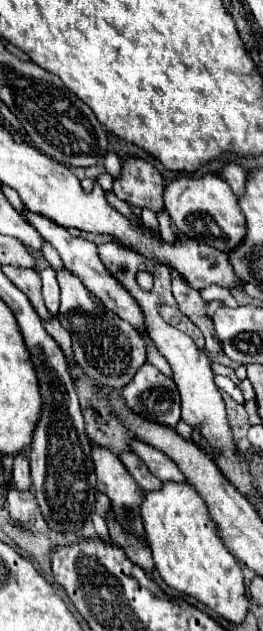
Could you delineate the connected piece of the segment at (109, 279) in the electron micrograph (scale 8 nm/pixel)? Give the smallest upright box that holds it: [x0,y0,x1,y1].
[27,212,147,336]

